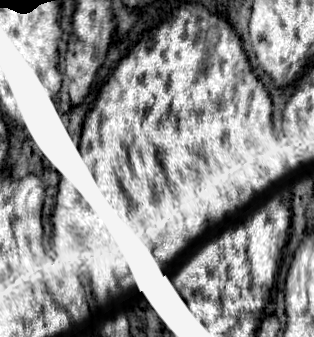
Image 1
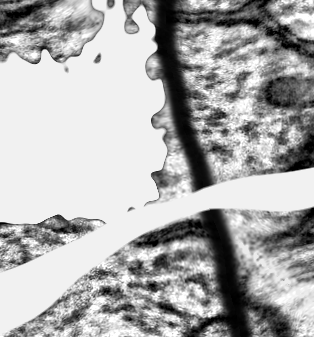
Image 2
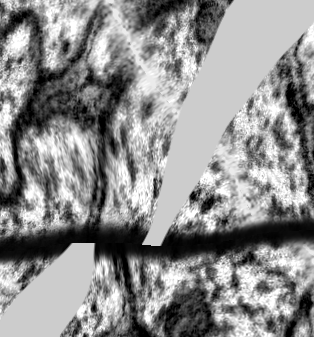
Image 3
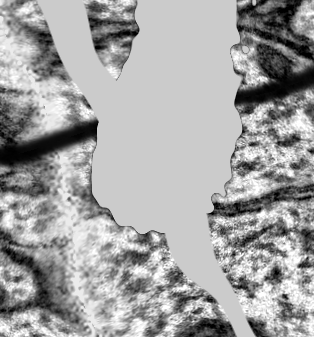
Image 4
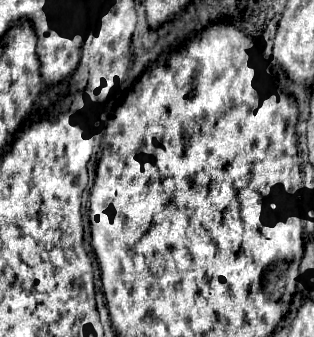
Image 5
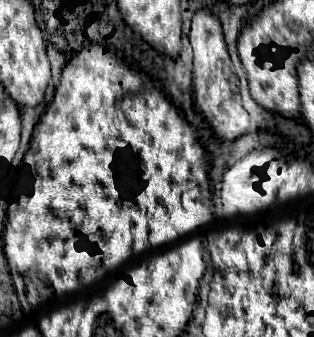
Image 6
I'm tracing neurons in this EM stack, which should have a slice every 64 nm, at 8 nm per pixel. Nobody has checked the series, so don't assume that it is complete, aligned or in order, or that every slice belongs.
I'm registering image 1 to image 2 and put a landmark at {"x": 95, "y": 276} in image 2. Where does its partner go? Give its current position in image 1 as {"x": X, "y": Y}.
{"x": 51, "y": 313}

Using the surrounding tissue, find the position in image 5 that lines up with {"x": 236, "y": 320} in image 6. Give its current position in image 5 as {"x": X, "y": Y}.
{"x": 70, "y": 326}

